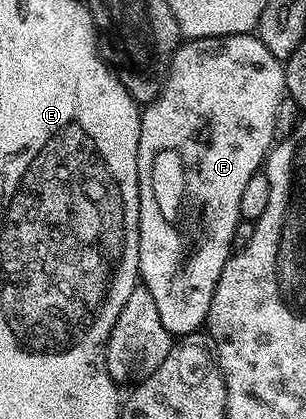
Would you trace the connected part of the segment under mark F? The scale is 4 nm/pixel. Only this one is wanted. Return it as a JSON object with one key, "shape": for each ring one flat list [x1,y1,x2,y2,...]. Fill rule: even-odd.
{"shape":[[228,34,227,36,219,36,218,38,191,38,182,41,178,48,172,54,169,61,165,81,161,84,161,90,158,91,156,97,141,110,141,127,139,128,139,156,137,157,137,179,139,180,139,278,143,285,151,292,151,300,155,300,155,308,159,312,159,320,163,320,163,328,167,328,167,332,174,336,193,336,198,333,197,329,206,325,209,308,211,306,211,296,215,292,215,284,219,280,219,276,223,272,225,262,229,259,233,250,233,237,235,236,235,228,237,223,242,221,239,212,239,200,243,196,243,187,247,185,247,180,251,180,251,176,258,173,262,169,263,163,266,161,267,155,273,149,275,141,273,133,275,132,276,113,279,111,280,102,287,97,285,89,285,67,282,59,271,56,271,52,267,52,267,48,253,34]]}

